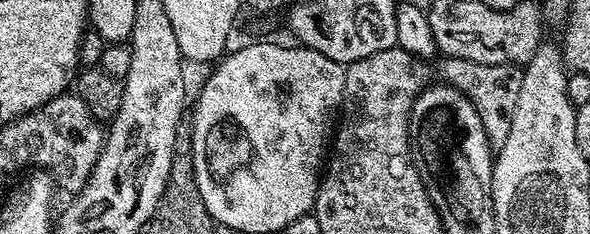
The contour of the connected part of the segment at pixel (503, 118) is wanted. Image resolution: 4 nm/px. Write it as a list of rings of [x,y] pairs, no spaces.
[[[444,58],[442,82],[455,87],[477,109],[481,117],[481,125],[485,125],[487,140],[492,152],[498,153],[509,138],[509,129],[513,129],[513,109],[517,109],[517,93],[521,93],[523,67],[502,63],[501,65],[485,65],[477,61]]]

